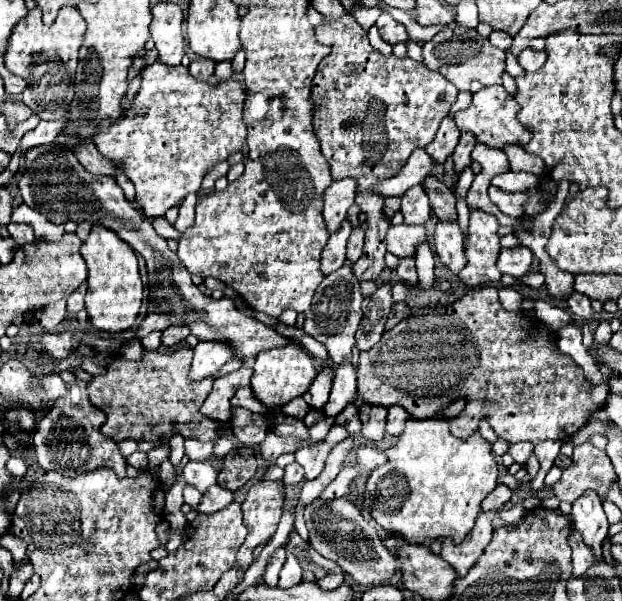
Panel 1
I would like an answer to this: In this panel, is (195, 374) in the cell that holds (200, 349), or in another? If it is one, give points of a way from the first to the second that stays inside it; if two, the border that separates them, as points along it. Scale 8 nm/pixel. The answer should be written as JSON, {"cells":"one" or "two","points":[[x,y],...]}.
{"cells":"one","points":[[203,366]]}

